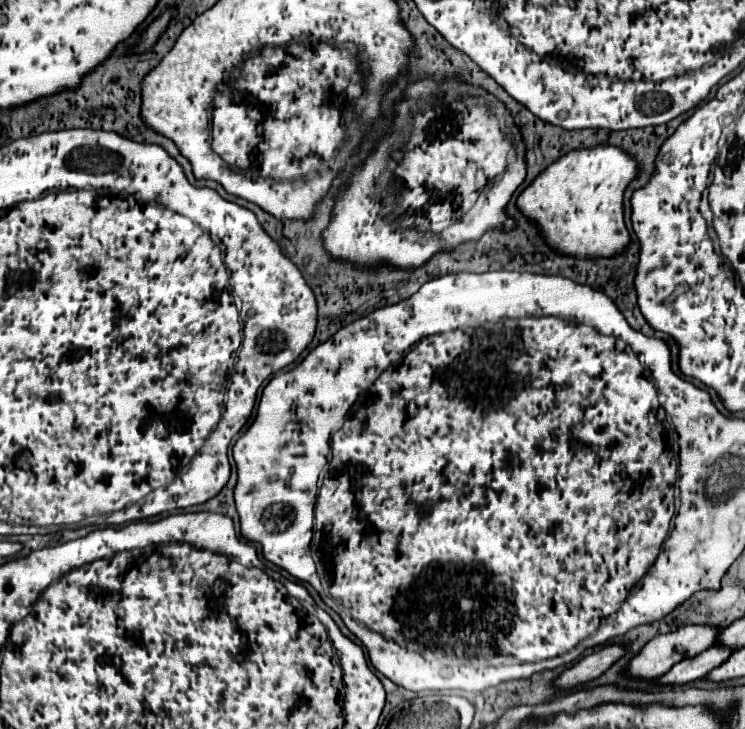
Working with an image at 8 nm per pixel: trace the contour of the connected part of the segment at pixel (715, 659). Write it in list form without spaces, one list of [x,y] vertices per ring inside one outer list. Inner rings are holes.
[[[709,648],[709,652],[701,652],[695,658],[681,660],[675,668],[671,668],[663,678],[659,678],[659,684],[663,686],[681,686],[687,682],[693,682],[697,678],[703,678],[709,670],[717,668],[725,656],[729,656],[729,648]]]

